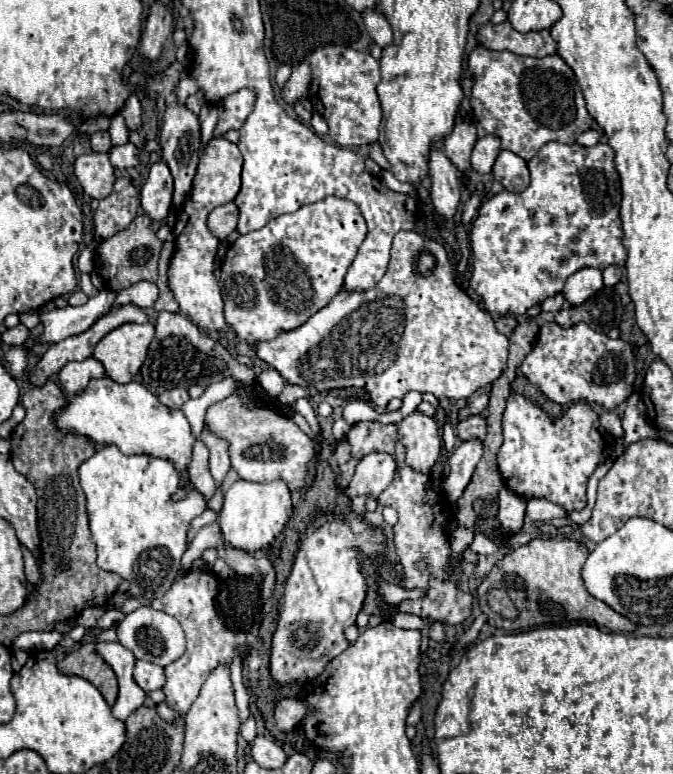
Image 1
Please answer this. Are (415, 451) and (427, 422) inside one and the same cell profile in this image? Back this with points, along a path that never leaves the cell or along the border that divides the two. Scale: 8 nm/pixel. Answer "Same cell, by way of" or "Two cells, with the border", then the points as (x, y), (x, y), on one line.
Same cell, by way of (423, 441)

